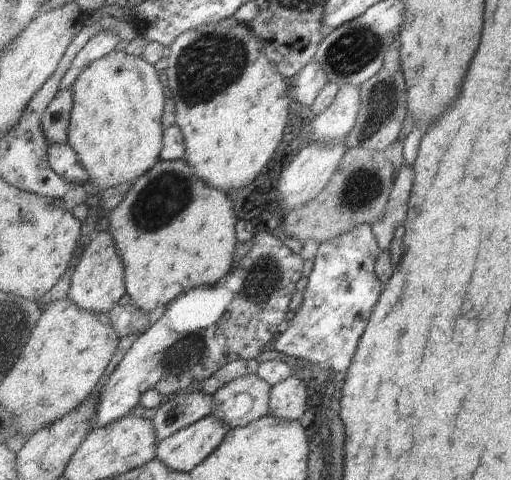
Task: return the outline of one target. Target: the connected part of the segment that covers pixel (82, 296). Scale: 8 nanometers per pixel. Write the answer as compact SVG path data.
M103 225L92 234L89 244L83 249L78 266L71 275L68 297L82 310L110 315L126 293L125 262L118 253L113 235Z

